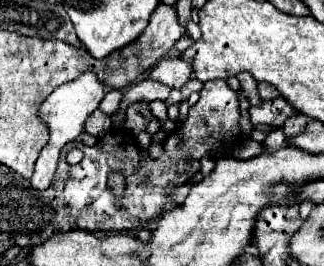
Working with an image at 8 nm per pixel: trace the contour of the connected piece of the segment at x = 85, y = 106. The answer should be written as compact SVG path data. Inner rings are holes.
M85 72L81 74L79 78L55 88L51 92L51 96L41 104L41 110L39 110L39 116L47 122L49 126L49 132L51 132L51 138L47 142L47 146L41 150L39 158L37 158L37 164L35 164L35 174L31 178L31 186L35 190L45 190L49 188L51 180L53 180L53 174L57 170L57 162L59 162L59 152L61 148L67 144L67 142L73 142L79 138L79 134L83 132L83 126L85 126L85 120L87 116L99 106L99 102L103 100L105 96L105 88L103 84L99 84L99 80L91 74L91 72Z

